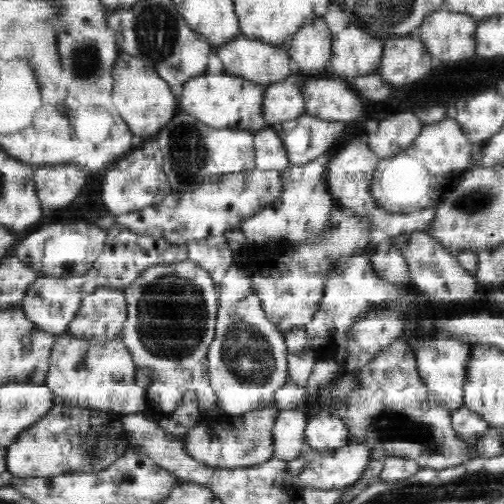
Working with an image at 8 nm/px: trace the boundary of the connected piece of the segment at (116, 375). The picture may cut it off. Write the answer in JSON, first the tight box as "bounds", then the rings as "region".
{"bounds":[44,333,147,416],"region":[[[68,333],[56,338],[48,362],[48,380],[44,383],[56,392],[60,402],[81,408],[115,411],[122,416],[146,412],[147,392],[136,384],[137,366],[132,354],[124,347],[122,336],[106,342],[88,341],[87,338],[72,337]]]}

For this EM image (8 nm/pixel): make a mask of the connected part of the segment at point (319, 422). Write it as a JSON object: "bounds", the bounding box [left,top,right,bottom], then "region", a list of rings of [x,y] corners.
{"bounds":[305,408,349,451],"region":[[[322,408],[308,417],[305,426],[306,449],[333,451],[347,445],[349,441],[347,425],[332,409]]]}

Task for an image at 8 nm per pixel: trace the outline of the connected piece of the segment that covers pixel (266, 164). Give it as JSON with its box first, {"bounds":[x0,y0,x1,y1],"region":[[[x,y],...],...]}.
{"bounds":[253,126,288,171],"region":[[[266,126],[253,133],[255,168],[263,171],[282,171],[288,168],[284,141],[273,126]]]}

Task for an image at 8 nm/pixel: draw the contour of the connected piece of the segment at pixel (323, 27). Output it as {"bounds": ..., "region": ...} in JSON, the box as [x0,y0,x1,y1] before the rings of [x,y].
{"bounds":[286,18,332,74],"region":[[[324,18],[305,24],[291,36],[286,51],[302,74],[328,68],[331,58],[332,33]]]}

